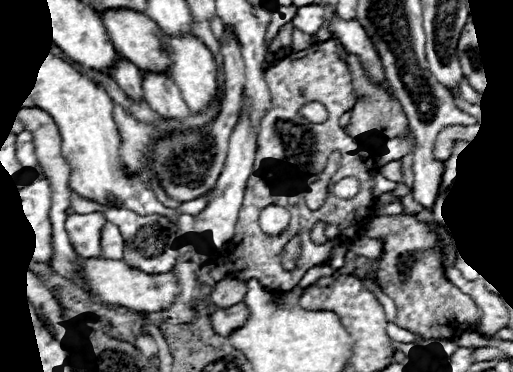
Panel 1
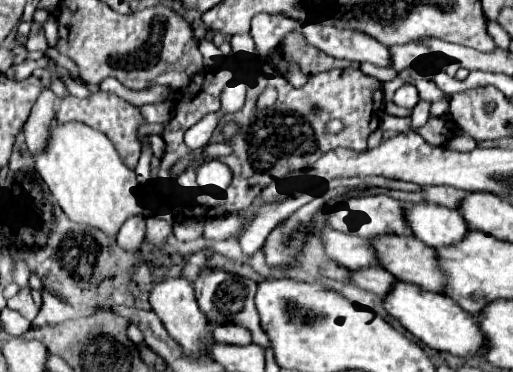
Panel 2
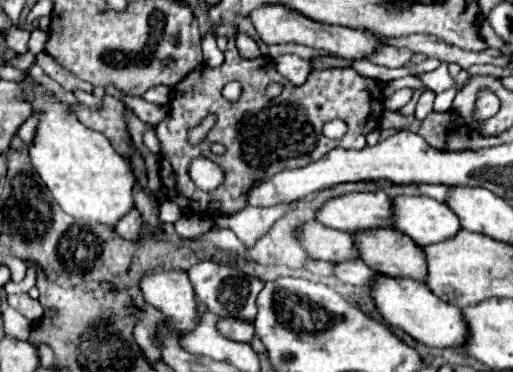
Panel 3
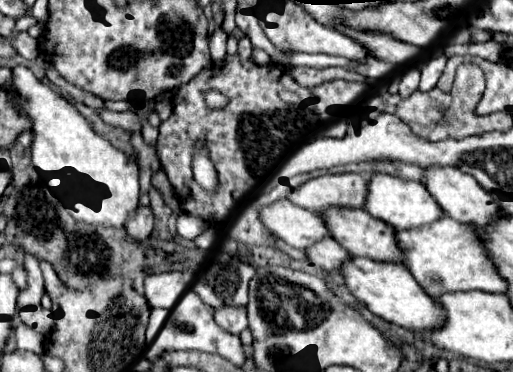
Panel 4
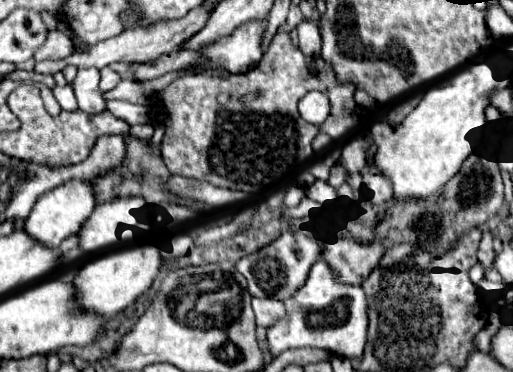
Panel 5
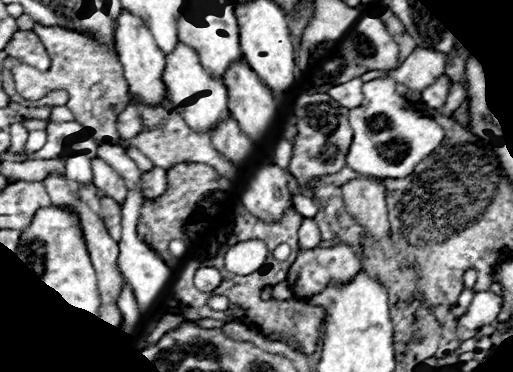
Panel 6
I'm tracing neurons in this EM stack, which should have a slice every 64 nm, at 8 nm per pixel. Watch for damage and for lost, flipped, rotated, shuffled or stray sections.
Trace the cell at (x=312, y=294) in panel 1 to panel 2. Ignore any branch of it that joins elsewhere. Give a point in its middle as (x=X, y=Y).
(x=119, y=120)

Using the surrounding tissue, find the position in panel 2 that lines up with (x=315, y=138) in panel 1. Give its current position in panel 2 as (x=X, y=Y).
(x=290, y=117)

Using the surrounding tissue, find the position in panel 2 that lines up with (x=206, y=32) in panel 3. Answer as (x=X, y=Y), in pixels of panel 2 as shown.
(x=206, y=32)

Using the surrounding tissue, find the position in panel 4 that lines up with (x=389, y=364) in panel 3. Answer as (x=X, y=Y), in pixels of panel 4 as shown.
(x=380, y=355)

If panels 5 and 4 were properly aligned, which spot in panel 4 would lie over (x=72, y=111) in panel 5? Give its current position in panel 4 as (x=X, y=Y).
(x=426, y=89)

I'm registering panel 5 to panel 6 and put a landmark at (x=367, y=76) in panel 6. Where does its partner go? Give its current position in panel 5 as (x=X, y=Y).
(x=265, y=336)

